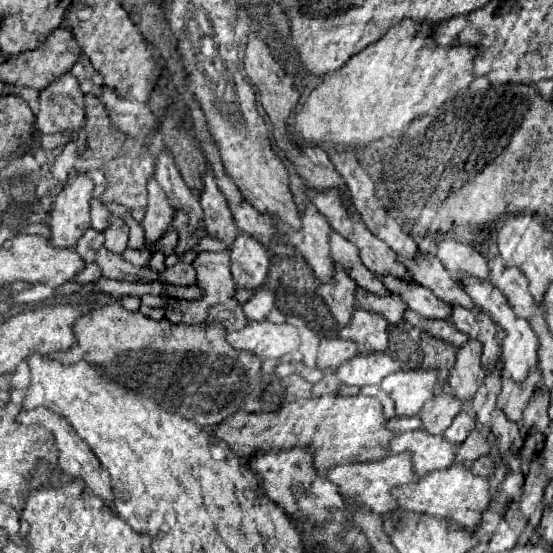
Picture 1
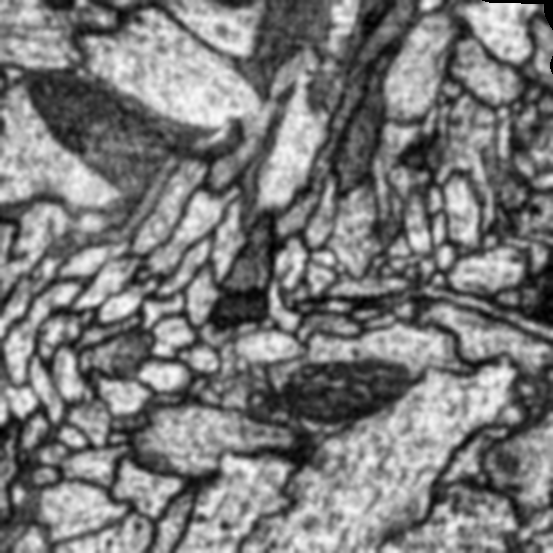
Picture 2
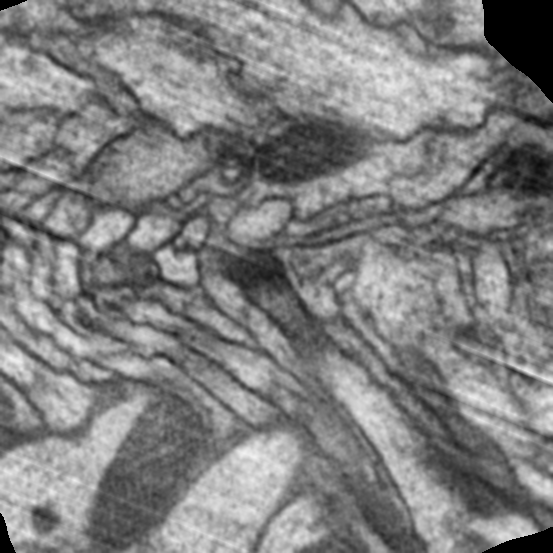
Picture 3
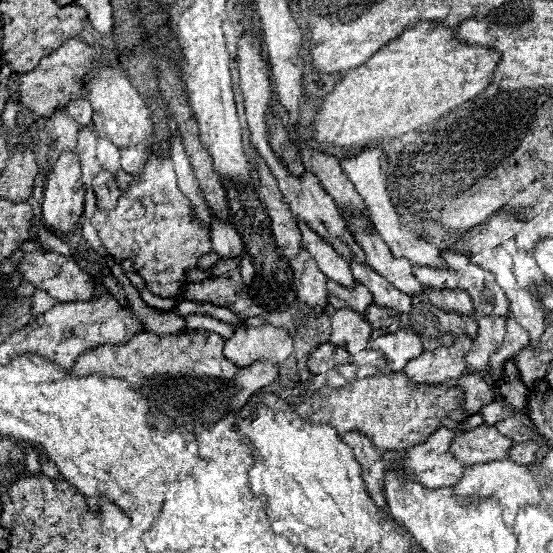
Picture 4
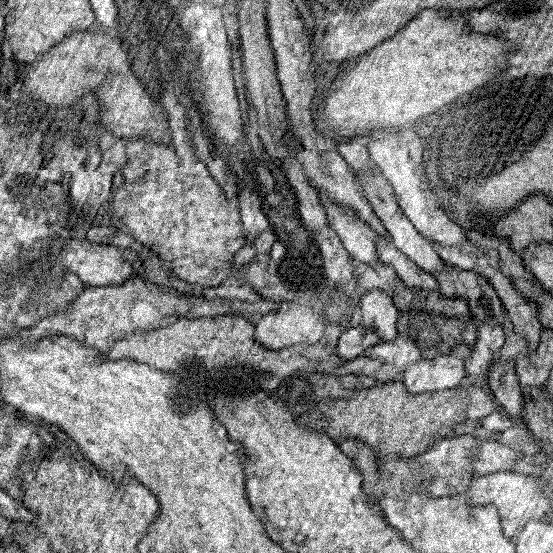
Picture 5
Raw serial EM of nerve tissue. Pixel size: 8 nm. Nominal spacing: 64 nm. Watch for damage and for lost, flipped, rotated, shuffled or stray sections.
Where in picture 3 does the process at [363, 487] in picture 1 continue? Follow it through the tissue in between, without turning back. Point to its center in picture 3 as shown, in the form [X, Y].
[81, 135]

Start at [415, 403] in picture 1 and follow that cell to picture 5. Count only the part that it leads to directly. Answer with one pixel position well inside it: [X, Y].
[442, 372]

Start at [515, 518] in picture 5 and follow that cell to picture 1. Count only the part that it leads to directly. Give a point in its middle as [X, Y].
[456, 495]

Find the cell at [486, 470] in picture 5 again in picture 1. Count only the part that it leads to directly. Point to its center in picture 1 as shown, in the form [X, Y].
[430, 453]

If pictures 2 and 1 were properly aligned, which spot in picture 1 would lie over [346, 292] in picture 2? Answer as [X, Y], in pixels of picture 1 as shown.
[191, 282]

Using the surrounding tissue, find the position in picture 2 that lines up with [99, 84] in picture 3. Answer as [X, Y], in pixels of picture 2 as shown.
[164, 530]

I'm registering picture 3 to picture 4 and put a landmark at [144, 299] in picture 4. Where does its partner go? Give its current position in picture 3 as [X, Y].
[382, 226]

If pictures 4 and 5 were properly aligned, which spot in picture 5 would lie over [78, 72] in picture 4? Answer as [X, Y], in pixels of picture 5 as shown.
[81, 62]

